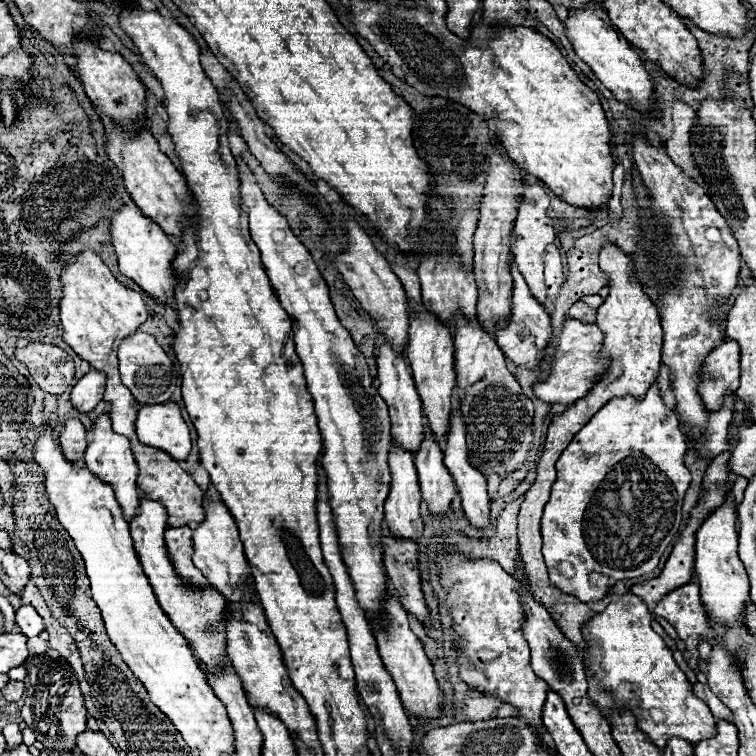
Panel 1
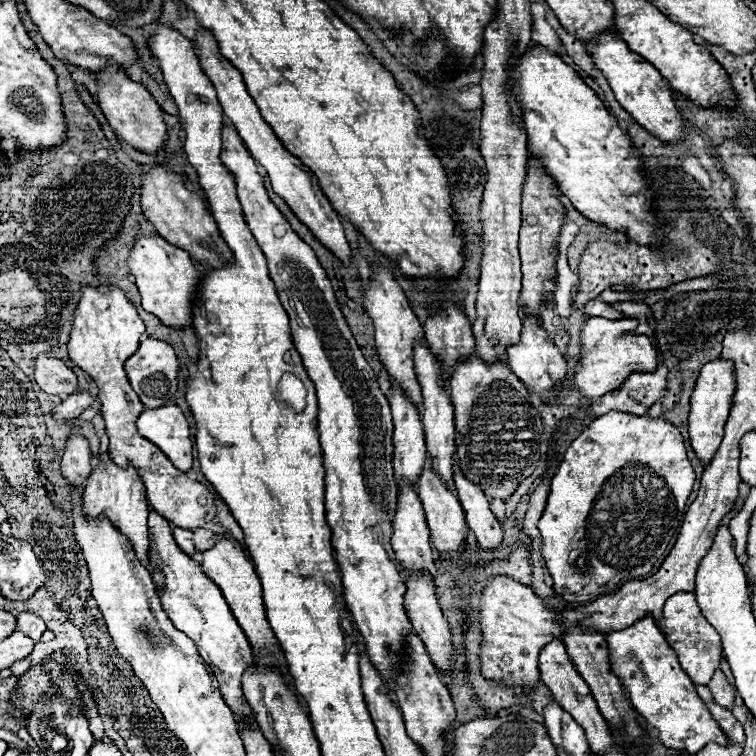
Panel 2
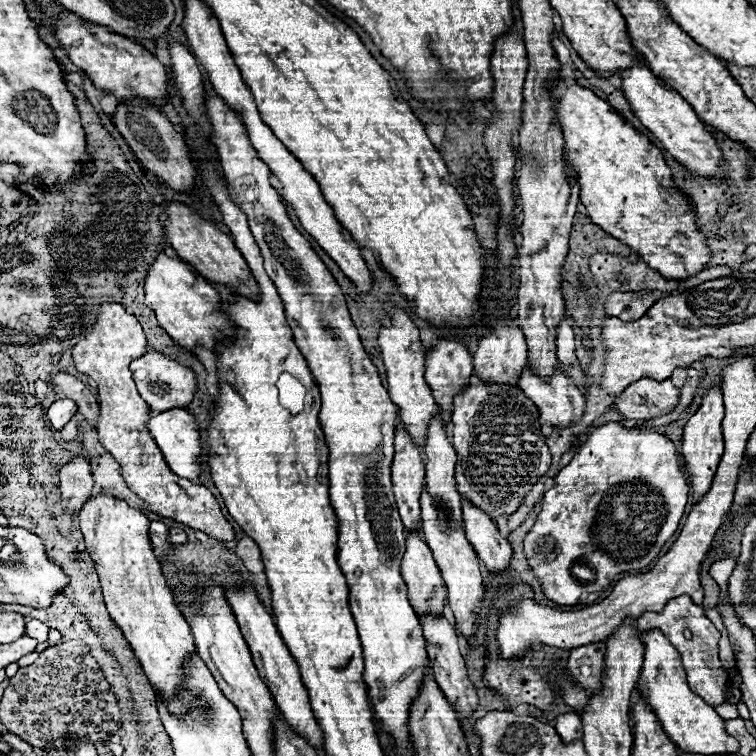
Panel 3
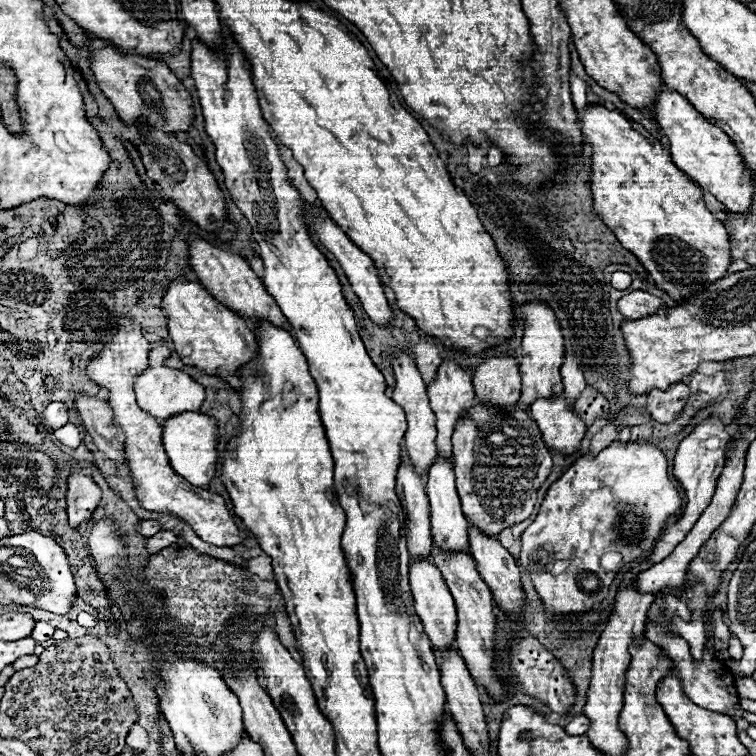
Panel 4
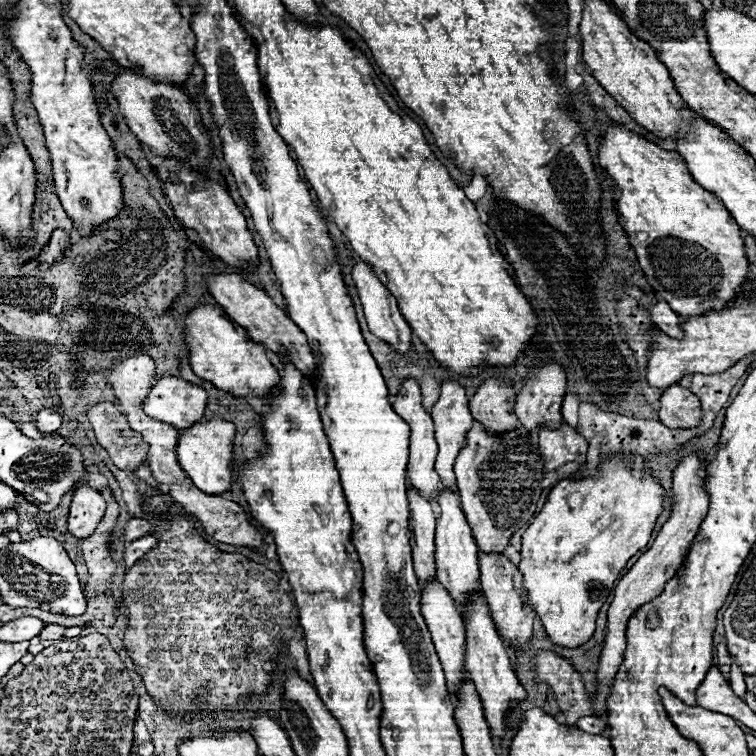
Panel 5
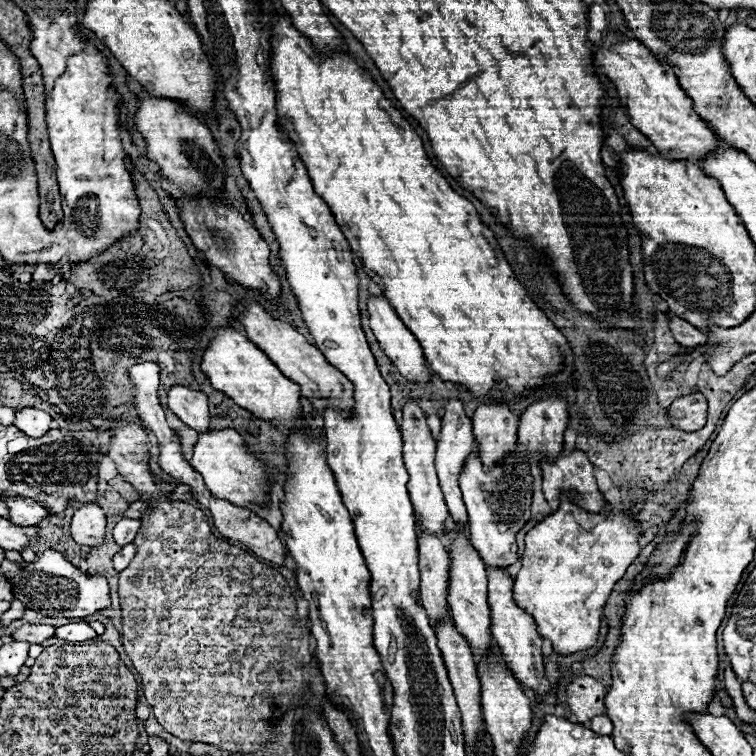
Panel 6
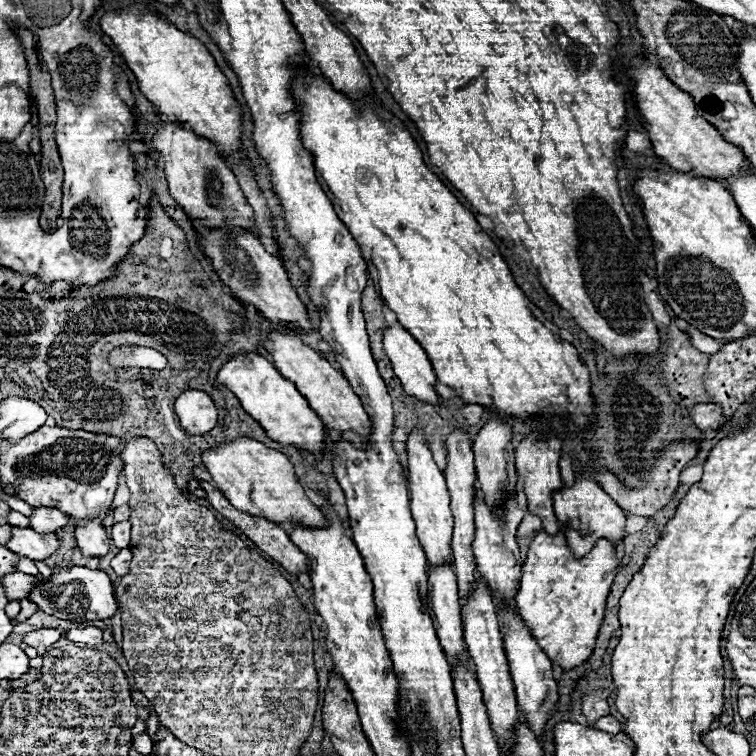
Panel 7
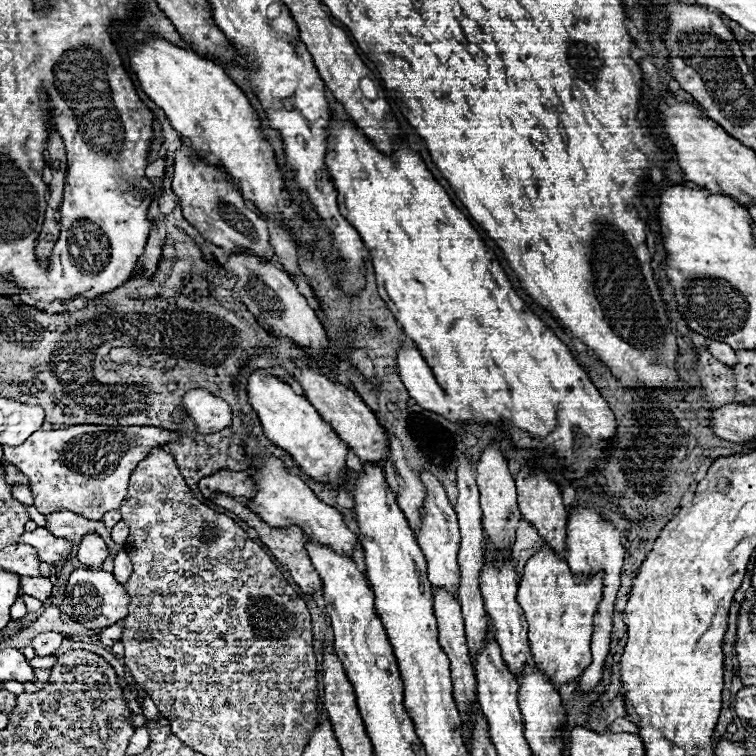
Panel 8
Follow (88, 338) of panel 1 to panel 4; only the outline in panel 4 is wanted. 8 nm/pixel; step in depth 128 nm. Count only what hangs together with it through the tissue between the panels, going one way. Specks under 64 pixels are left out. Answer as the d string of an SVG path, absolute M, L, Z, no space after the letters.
M118 318L116 330L110 338L110 342L104 344L104 348L90 360L86 366L88 378L92 378L96 384L106 388L110 392L108 406L114 414L114 424L124 434L124 458L126 466L130 470L136 498L138 502L152 512L158 514L172 514L186 524L192 526L192 530L206 542L214 546L234 546L244 540L240 534L240 528L236 526L234 518L230 516L230 510L224 504L224 498L218 494L212 494L200 486L188 484L184 478L180 478L176 472L172 472L168 464L168 456L162 446L162 432L160 422L144 412L136 404L134 396L134 376L136 372L142 372L142 368L148 368L148 342L142 336L140 324L132 318Z

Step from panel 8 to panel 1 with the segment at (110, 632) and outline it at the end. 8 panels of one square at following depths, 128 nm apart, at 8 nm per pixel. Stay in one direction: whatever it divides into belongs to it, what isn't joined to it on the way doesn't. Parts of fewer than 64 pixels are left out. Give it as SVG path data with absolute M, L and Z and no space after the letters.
M22 606L16 610L16 624L20 632L28 638L38 636L44 630L44 620L38 616L38 612L32 606Z

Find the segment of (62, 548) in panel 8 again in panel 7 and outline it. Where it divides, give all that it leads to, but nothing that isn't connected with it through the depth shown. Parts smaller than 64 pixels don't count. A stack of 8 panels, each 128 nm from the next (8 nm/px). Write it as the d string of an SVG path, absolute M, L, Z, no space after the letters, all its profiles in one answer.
M12 526L12 538L6 548L12 548L12 552L20 552L20 556L32 560L46 560L58 550L58 538L56 534L40 534L32 528Z

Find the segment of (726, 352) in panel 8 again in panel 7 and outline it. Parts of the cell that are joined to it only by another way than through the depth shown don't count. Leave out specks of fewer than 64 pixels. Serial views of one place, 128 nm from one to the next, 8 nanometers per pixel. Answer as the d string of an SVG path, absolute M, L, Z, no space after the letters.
M688 326L686 336L688 336L690 344L692 344L696 350L700 350L700 352L716 354L716 352L720 350L720 344L718 344L714 338L710 338L710 336L706 336L706 334L698 332L698 330L696 330L696 328L692 328L692 326Z

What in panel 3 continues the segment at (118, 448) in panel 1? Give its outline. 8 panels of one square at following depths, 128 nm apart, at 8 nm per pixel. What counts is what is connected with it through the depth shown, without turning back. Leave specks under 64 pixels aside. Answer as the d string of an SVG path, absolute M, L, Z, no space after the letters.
M108 492L90 496L80 508L80 530L86 540L86 548L100 574L106 608L118 628L130 642L136 658L140 660L144 674L156 690L168 696L172 712L180 714L192 708L198 700L188 692L176 692L182 688L180 664L184 654L194 652L194 640L188 624L174 604L172 590L166 584L160 562L152 554L148 524L150 520L138 508L132 508L126 500L120 500Z

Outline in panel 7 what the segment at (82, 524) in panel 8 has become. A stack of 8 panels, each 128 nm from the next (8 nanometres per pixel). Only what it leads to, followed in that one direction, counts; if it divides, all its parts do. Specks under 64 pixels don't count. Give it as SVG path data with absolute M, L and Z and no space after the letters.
M32 508L28 520L30 528L36 528L36 532L56 532L68 526L68 516L56 508Z

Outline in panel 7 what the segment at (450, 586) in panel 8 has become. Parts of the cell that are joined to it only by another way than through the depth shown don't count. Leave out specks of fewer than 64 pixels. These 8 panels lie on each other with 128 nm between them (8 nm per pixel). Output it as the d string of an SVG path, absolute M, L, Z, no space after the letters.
M412 428L406 440L406 452L408 452L408 482L410 482L410 504L412 504L412 516L416 520L416 534L422 542L422 548L426 552L428 564L442 564L452 562L452 512L450 512L450 496L446 490L446 482L442 472L432 460L432 452L428 450L424 442L422 428Z

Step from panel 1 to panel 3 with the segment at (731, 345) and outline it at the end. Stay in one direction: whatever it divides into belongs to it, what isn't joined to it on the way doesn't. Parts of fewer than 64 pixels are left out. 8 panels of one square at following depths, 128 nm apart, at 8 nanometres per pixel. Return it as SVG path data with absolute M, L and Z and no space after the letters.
M710 386L706 394L702 396L702 404L698 412L686 422L684 426L684 436L682 436L682 458L686 464L686 472L690 476L692 484L692 500L698 502L702 500L704 492L708 492L708 486L714 478L716 466L720 462L720 456L724 452L724 442L722 442L722 418L724 418L724 406L722 406L722 394L718 386Z

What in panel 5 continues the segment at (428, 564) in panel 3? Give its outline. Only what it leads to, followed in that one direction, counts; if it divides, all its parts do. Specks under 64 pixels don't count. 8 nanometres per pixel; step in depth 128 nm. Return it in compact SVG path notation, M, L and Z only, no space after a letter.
M430 580L422 586L422 602L420 602L420 612L428 624L428 630L430 630L430 636L432 636L432 642L436 646L436 652L438 652L438 658L442 662L442 668L444 668L444 674L446 674L446 682L448 682L448 690L450 694L456 694L462 680L464 680L464 642L466 642L466 630L464 630L464 624L462 624L462 616L452 600L452 596L448 594L448 590L436 582L436 580Z

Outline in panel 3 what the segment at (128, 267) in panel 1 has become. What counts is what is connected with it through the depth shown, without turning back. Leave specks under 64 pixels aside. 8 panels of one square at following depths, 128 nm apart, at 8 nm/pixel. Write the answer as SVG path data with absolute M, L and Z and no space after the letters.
M160 252L150 264L144 280L144 302L156 312L158 324L184 348L192 350L194 346L204 346L214 350L216 342L228 336L234 336L230 320L224 316L220 306L220 294L178 256L168 256Z

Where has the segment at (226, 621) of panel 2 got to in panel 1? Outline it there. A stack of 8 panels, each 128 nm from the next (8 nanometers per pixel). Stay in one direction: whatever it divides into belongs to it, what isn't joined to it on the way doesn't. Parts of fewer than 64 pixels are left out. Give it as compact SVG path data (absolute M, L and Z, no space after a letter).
M140 494L138 512L130 520L130 536L132 536L136 556L140 558L140 564L158 596L158 602L164 608L164 612L170 616L172 624L178 628L180 634L186 636L186 640L190 642L194 652L200 656L204 666L220 668L226 662L226 656L224 656L226 654L226 624L224 624L226 600L216 590L214 592L196 590L180 582L166 552L164 530L166 530L166 508L158 500L152 500L146 494Z

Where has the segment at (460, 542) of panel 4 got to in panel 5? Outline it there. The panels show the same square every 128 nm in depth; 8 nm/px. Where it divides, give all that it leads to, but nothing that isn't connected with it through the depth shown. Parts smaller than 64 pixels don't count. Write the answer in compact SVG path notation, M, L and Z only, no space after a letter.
M440 488L436 502L440 506L440 518L436 520L436 580L444 584L444 588L450 592L450 596L454 598L458 610L464 608L466 598L472 596L474 590L480 590L480 582L478 582L478 546L472 538L470 526L464 518L464 512L460 508L460 498L456 492L452 492L450 488Z

